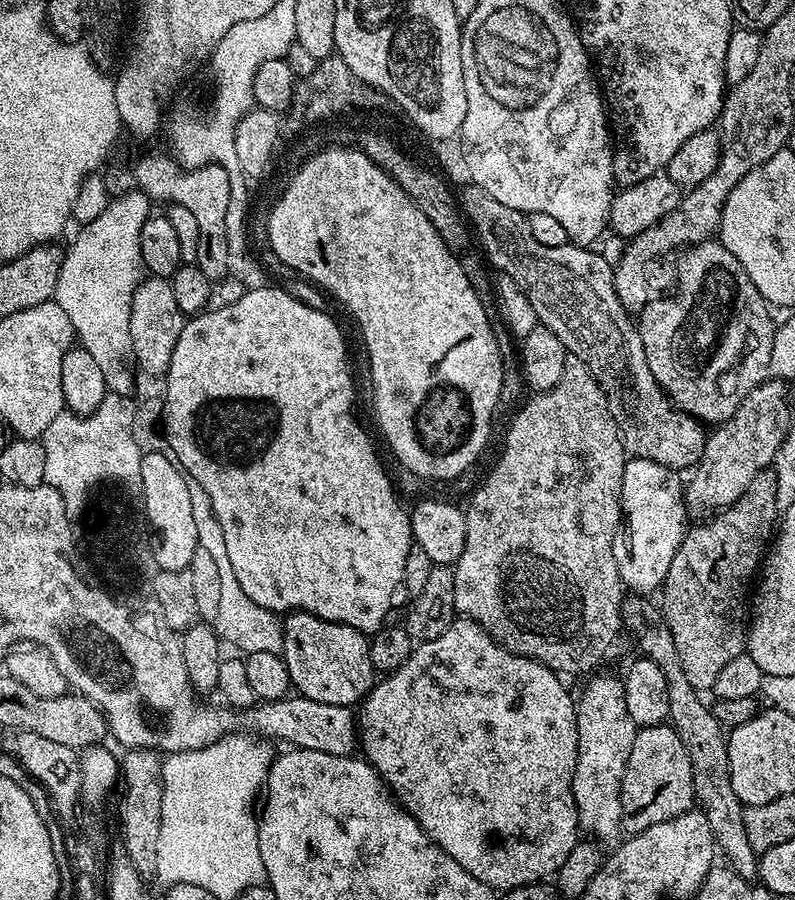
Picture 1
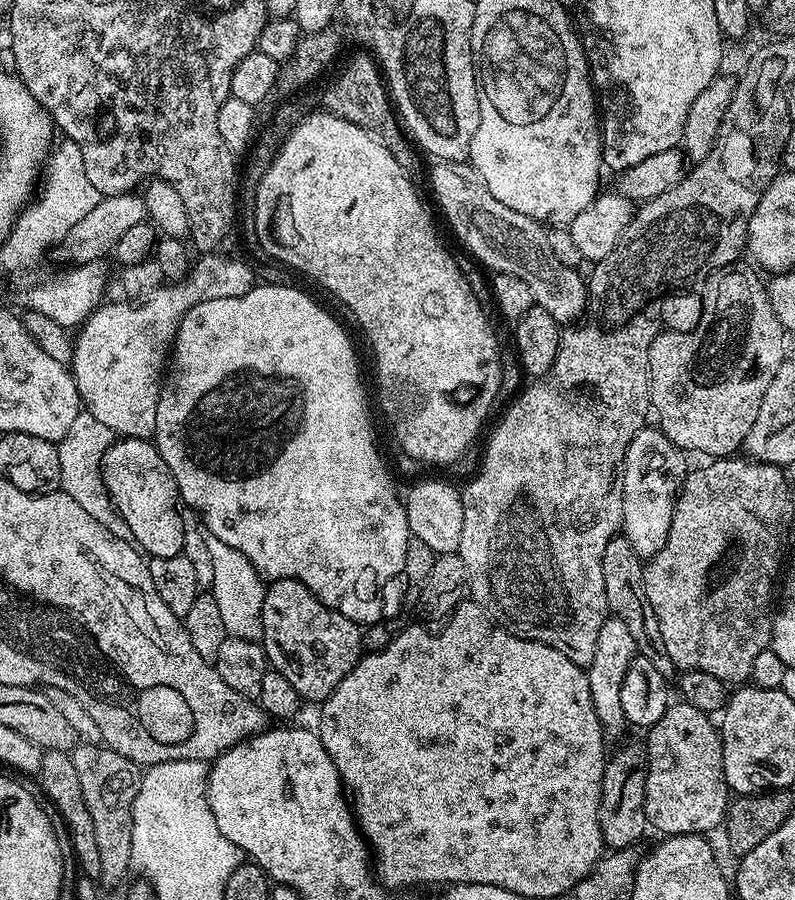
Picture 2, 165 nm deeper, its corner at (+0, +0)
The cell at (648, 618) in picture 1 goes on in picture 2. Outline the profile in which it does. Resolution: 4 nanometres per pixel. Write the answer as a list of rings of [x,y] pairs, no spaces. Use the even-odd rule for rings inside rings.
[[[617,534],[610,542],[606,542],[606,550],[602,550],[602,582],[606,586],[606,602],[609,613],[628,624],[639,655],[650,658],[650,662],[654,662],[655,668],[658,669],[658,674],[672,678],[677,675],[678,669],[674,661],[664,653],[658,618],[654,618],[654,610],[646,598],[644,565],[645,561],[636,553],[634,546],[630,546],[624,535]]]

